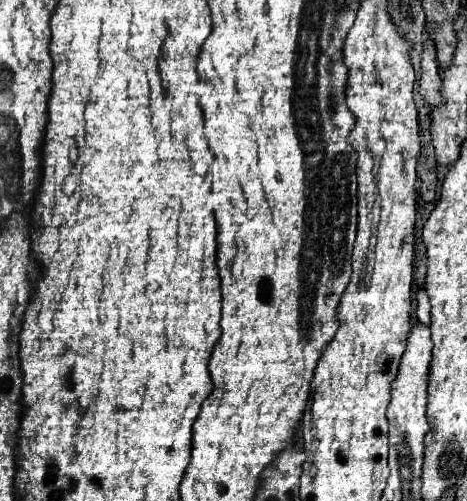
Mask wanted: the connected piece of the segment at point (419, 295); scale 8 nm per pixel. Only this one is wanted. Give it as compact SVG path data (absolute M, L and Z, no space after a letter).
M420 287L416 291L416 317L424 325L430 323L430 303L428 303L428 295L426 295L426 289L424 287Z

